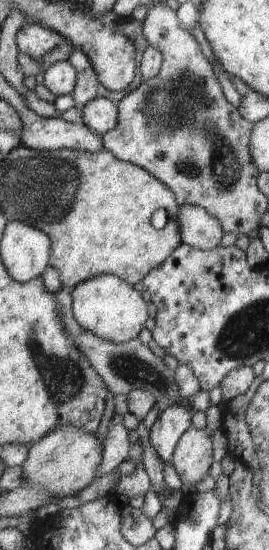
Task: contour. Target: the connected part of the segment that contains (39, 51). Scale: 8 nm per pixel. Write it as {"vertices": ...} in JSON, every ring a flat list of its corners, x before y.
{"vertices":[[29,21,16,34,16,41,19,53,30,55,39,60,54,48,66,45,67,39,54,30]]}

